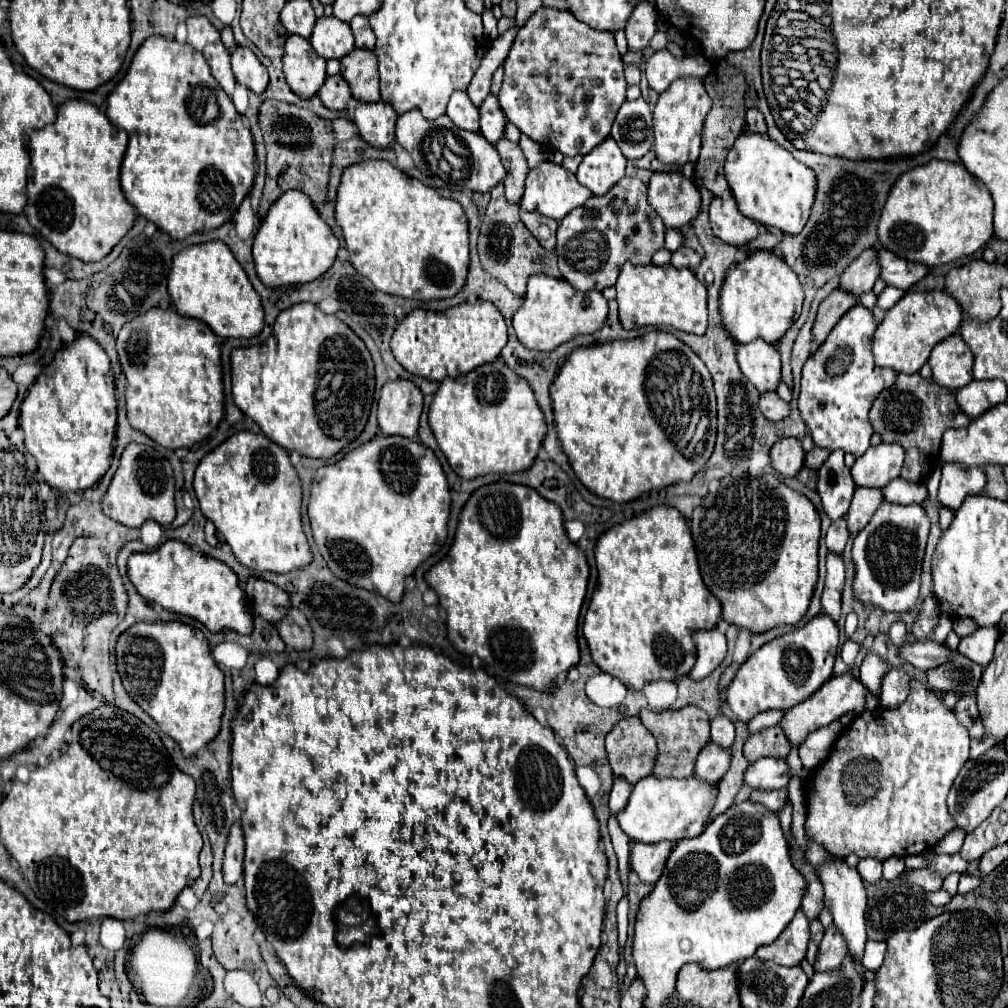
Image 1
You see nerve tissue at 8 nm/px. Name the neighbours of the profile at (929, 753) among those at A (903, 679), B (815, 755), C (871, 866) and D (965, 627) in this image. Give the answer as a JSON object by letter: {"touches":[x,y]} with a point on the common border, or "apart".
{"A":{"touches":[902,702]},"B":{"touches":[830,750]},"C":{"touches":[872,857]},"D":"apart"}

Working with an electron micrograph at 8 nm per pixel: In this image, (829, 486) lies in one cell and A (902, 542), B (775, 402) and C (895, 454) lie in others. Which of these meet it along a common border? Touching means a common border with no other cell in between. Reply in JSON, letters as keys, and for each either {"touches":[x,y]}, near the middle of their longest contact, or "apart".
{"A":"apart","B":"apart","C":{"touches":[852,478]}}

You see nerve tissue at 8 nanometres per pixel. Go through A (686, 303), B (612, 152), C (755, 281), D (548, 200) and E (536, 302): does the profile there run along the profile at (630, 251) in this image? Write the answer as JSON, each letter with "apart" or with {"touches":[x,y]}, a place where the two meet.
{"A":{"touches":[632,265]},"B":{"touches":[610,188]},"C":"apart","D":{"touches":[577,207]},"E":{"touches":[579,289]}}

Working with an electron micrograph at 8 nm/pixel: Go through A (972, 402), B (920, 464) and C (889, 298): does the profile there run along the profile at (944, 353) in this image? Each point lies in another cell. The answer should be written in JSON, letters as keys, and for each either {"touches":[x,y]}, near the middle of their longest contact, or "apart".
{"A":{"touches":[963,385]},"B":{"touches":[941,385]},"C":"apart"}

